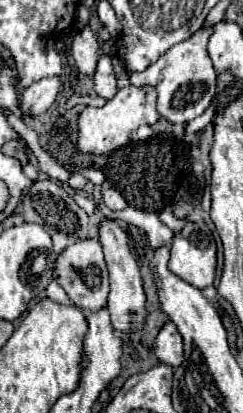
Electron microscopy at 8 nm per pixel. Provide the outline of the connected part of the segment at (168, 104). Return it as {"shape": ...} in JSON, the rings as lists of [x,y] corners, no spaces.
{"shape":[[[200,29],[190,39],[176,43],[168,53],[164,53],[152,67],[144,69],[142,73],[130,73],[130,83],[136,87],[150,85],[156,89],[156,109],[162,119],[170,123],[188,123],[196,117],[200,117],[212,103],[216,93],[216,69],[212,67],[212,61],[208,59],[208,37],[212,29]]]}

